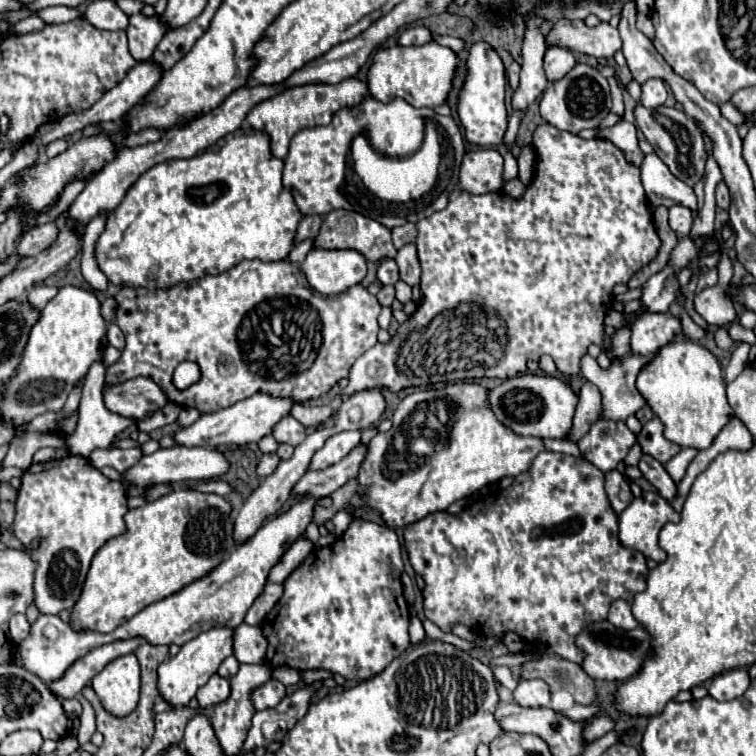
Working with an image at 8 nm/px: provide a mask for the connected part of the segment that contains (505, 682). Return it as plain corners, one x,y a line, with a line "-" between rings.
499,666
494,669
494,675
503,686
511,691
513,691
518,685
518,682
514,679
510,669
505,666

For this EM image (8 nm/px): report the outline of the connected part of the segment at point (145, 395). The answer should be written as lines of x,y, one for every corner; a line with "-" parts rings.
147,377
103,385
103,399
109,411
123,417
135,417
137,421
147,419
167,403
165,393

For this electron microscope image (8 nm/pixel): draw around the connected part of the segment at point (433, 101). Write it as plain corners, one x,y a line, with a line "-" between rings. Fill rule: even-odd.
435,41
423,47
407,47
407,49
395,45
391,49
377,51
367,75
367,85
369,85
369,93
383,103
389,103
391,99
401,97
413,107
433,109
447,103
447,97
453,89
457,67
459,67
457,53

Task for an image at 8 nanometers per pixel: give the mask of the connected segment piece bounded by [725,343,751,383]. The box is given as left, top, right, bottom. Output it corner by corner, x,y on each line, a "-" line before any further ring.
739,343
737,345
737,349
733,351
733,357
731,357
731,361
729,361
729,365
725,367
725,381
729,383
729,381
733,381
743,369
745,369
745,365
749,363
749,355
751,346
749,343

